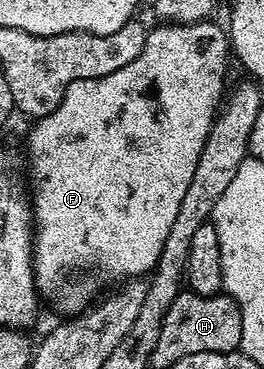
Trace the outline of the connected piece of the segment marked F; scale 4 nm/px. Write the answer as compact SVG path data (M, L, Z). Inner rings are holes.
M205 20L185 26L160 24L157 25L157 30L149 29L148 39L138 60L126 64L126 68L118 68L118 72L110 72L110 76L74 80L74 84L66 88L62 96L62 104L58 104L58 108L54 108L54 112L45 118L35 119L31 123L32 131L28 134L28 154L32 157L32 190L30 189L34 223L32 270L35 274L35 288L41 295L52 294L55 290L78 289L80 282L72 278L72 270L97 270L104 278L136 280L141 276L151 275L156 269L156 262L162 256L162 244L166 244L166 235L170 233L174 219L178 216L182 196L186 196L186 187L190 185L190 180L194 176L194 168L198 168L198 156L202 156L202 148L206 144L206 136L212 127L212 119L216 117L226 94L224 73L228 70L228 58L230 62L230 38L214 23L215 21Z

